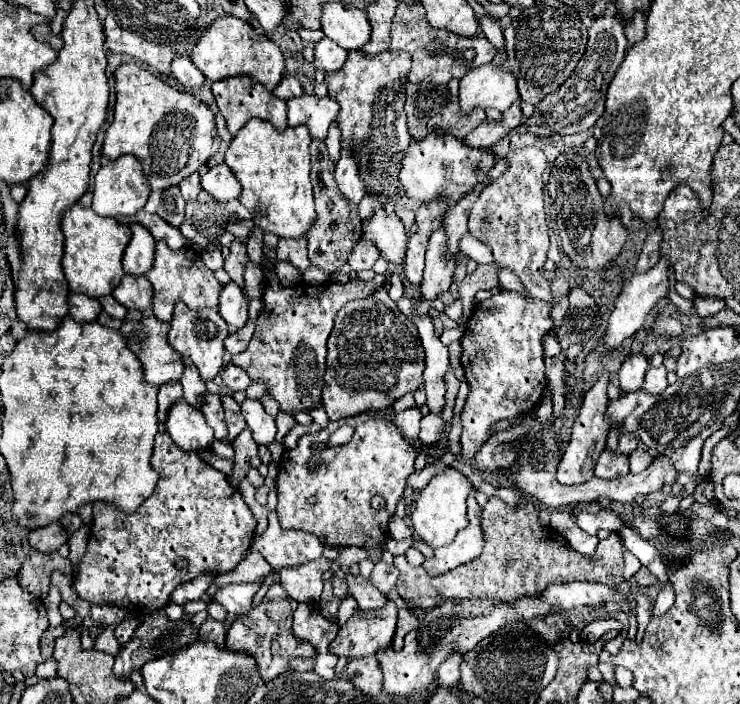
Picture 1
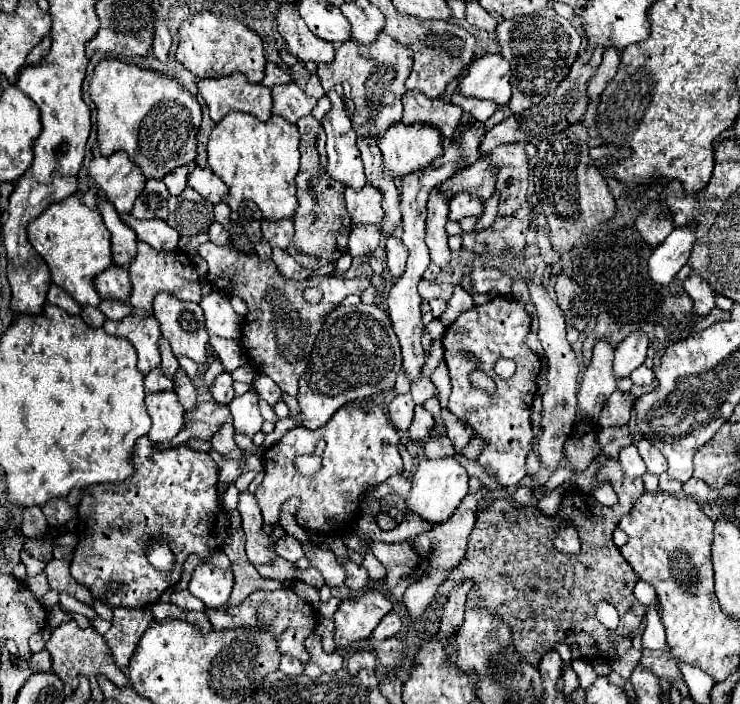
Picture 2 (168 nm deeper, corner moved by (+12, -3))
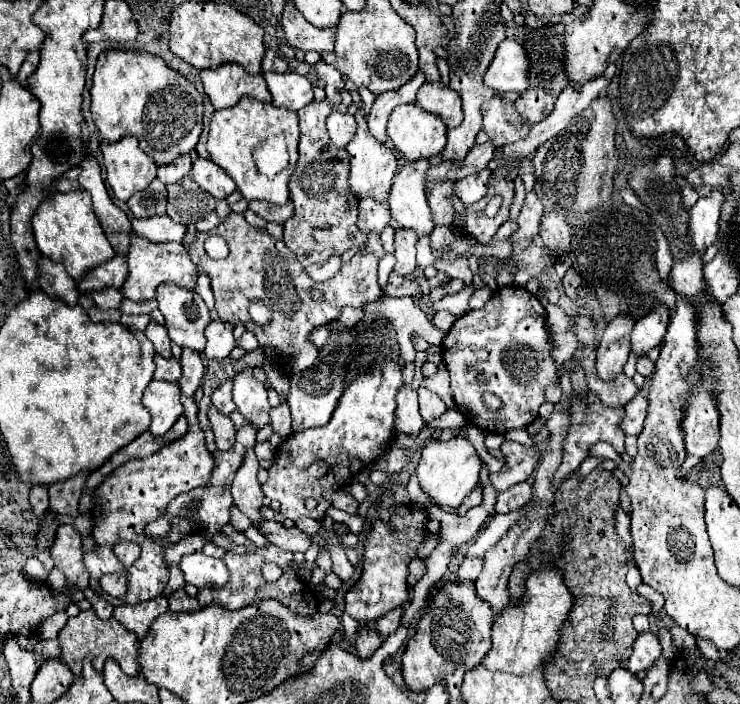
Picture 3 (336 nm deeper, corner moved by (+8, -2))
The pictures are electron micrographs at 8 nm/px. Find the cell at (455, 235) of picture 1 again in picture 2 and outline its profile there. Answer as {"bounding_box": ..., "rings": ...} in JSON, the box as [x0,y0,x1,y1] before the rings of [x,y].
{"bounding_box":[450,192,482,220],"rings":[[[460,192],[450,200],[450,220],[462,220],[466,216],[480,216],[482,214],[480,198],[468,196],[468,192]]]}

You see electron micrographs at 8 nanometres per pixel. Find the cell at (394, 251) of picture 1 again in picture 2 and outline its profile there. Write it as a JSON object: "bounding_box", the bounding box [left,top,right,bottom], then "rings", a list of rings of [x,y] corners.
{"bounding_box":[346,182,384,224],"rings":[[[366,182],[360,190],[346,188],[346,206],[354,224],[380,224],[384,210],[380,206],[382,192]]]}

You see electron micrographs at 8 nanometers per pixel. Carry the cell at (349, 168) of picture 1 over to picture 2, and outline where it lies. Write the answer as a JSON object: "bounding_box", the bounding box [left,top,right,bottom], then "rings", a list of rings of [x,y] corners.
{"bounding_box":[322,90,366,188],"rings":[[[336,90],[326,92],[332,108],[322,118],[322,126],[326,132],[326,152],[328,152],[328,174],[342,182],[344,186],[362,188],[366,184],[360,150],[356,146],[356,132],[352,128],[350,118],[344,112],[342,98]]]}

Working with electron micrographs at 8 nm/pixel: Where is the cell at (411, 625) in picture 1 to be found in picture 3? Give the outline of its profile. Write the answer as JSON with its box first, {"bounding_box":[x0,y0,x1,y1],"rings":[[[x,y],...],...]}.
{"bounding_box":[374,609,404,637],"rings":[[[392,609],[390,613],[386,613],[384,617],[380,617],[380,619],[374,623],[376,631],[380,633],[380,637],[388,637],[390,633],[394,633],[394,631],[398,629],[400,619],[402,619],[402,611],[404,611],[404,609]]]}

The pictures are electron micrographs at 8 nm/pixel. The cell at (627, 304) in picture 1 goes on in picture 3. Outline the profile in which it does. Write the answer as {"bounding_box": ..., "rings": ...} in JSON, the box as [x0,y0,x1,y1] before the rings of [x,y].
{"bounding_box":[686,191,722,255],"rings":[[[716,191],[710,197],[698,199],[698,203],[690,209],[688,233],[692,239],[692,251],[688,251],[686,255],[694,255],[718,241],[720,205],[722,205],[722,193]]]}

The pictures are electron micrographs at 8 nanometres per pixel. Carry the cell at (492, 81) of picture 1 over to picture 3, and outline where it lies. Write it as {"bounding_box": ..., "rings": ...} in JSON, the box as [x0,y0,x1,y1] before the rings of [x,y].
{"bounding_box":[484,39,528,93],"rings":[[[514,39],[500,43],[488,71],[484,73],[484,85],[500,93],[522,93],[528,87],[528,57],[520,43]]]}

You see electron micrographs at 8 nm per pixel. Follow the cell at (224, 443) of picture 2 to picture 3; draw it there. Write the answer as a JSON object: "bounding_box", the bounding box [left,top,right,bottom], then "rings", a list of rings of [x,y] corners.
{"bounding_box":[208,407,236,451],"rings":[[[210,407],[210,411],[208,411],[208,419],[210,419],[212,431],[214,431],[218,449],[220,449],[220,451],[228,451],[228,449],[232,449],[234,443],[236,443],[236,427],[234,427],[234,423],[230,421],[230,417],[222,415],[216,407]]]}

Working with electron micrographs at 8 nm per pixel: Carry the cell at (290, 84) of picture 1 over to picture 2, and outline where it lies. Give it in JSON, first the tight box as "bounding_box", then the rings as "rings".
{"bounding_box":[262,62,292,88],"rings":[[[272,62],[266,64],[264,80],[262,80],[262,84],[264,84],[266,88],[272,88],[272,86],[276,86],[276,84],[288,84],[288,82],[292,82],[290,74],[286,74],[284,70],[280,70],[280,68],[278,68],[276,64],[272,64]]]}

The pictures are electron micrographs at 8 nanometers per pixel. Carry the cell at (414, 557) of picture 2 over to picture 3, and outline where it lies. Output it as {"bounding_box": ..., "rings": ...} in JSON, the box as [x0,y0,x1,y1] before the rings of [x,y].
{"bounding_box":[490,441,538,493],"rings":[[[504,441],[500,451],[506,455],[506,465],[500,473],[490,475],[490,483],[496,489],[496,493],[506,491],[508,487],[520,481],[526,481],[532,475],[534,465],[538,461],[538,453],[534,447],[522,447],[514,441]]]}

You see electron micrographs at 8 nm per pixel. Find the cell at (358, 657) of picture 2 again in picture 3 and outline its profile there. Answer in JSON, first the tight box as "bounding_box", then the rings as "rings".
{"bounding_box":[356,625,382,659],"rings":[[[372,625],[360,627],[356,637],[356,653],[360,659],[370,659],[380,645],[382,645],[382,637],[376,633]]]}

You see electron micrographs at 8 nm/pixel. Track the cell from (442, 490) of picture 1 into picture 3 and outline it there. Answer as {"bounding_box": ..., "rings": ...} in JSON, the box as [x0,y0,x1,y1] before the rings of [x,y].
{"bounding_box":[416,437,482,507],"rings":[[[452,437],[446,443],[440,441],[428,441],[422,449],[420,463],[416,467],[416,475],[420,479],[422,491],[434,499],[436,505],[448,505],[448,507],[460,507],[464,497],[478,485],[478,473],[480,473],[482,461],[476,455],[476,449],[470,445],[464,437]]]}

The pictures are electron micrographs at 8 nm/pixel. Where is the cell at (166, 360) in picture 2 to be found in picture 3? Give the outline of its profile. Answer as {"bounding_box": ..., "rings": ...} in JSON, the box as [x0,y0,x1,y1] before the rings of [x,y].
{"bounding_box":[146,321,172,357],"rings":[[[150,321],[150,325],[146,327],[146,337],[154,343],[154,349],[158,355],[162,357],[172,357],[172,351],[170,351],[170,341],[168,341],[168,335],[166,335],[166,329],[164,325],[158,325],[154,321]]]}

